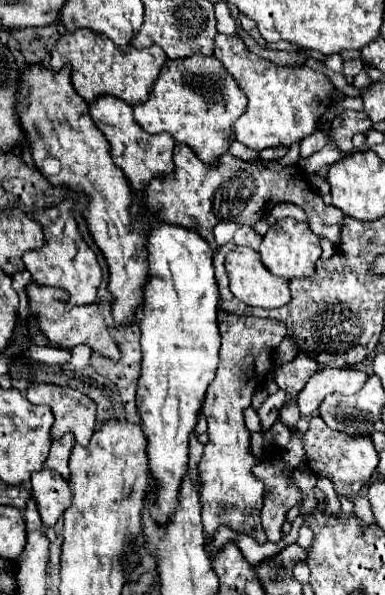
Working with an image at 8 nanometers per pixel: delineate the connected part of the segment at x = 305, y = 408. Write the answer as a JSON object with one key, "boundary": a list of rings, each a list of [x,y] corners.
{"boundary":[[[322,368],[318,370],[304,386],[304,390],[298,394],[298,408],[302,416],[312,416],[318,412],[322,400],[332,394],[356,394],[368,380],[368,374],[356,368],[344,368],[344,370],[332,370]]]}

